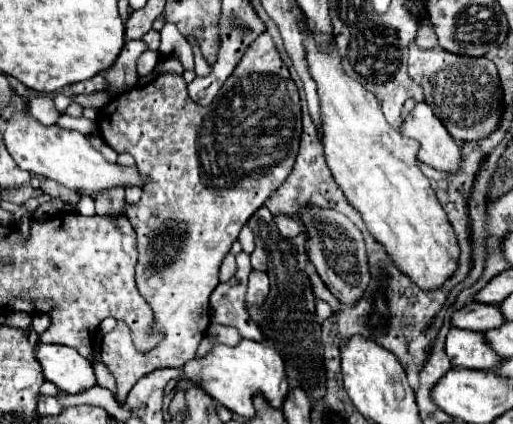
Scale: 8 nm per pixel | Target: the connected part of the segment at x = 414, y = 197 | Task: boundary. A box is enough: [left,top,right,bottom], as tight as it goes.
[301,16,459,290]

